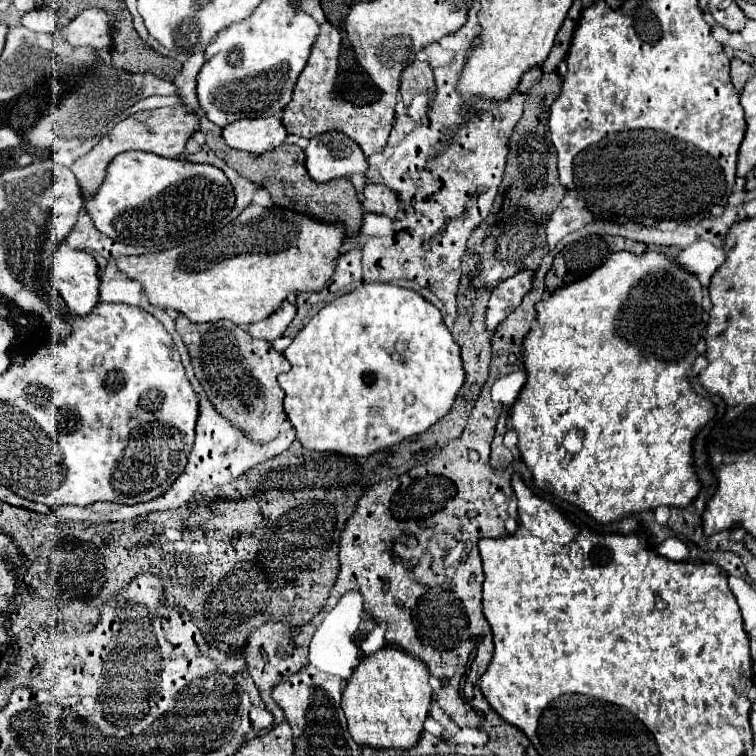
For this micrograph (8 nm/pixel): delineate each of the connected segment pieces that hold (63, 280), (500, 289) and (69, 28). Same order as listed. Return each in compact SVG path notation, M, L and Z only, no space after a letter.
M61 242L53 258L51 280L61 292L65 304L79 316L85 316L99 302L97 262L83 250L73 250Z
M523 270L521 274L515 274L507 280L501 282L501 286L497 286L491 294L489 300L489 308L487 308L487 330L493 332L499 322L513 312L523 296L533 288L533 270Z
M89 8L77 14L73 22L57 30L73 46L93 46L97 50L111 46L111 18L105 10Z

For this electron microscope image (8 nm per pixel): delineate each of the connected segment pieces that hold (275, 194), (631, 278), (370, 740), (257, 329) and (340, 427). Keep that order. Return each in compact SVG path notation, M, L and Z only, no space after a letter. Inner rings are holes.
M205 116L201 118L201 130L207 136L207 146L221 158L225 160L231 168L235 168L241 176L263 184L269 192L271 192L271 200L277 206L285 206L291 208L295 212L301 214L311 214L315 218L325 218L325 222L341 222L347 226L349 236L353 236L359 226L361 226L361 218L363 218L363 206L361 202L357 202L357 192L353 188L353 184L349 182L349 178L337 178L333 182L327 184L317 184L309 178L307 170L305 170L305 156L303 150L299 146L293 144L283 144L283 148L287 150L273 150L273 154L277 152L277 158L269 160L269 156L253 156L247 152L239 152L229 148L223 140L221 140L221 128L215 126L213 122L209 122Z
M647 250L641 256L635 256L631 252L611 254L605 260L605 266L599 266L597 270L593 270L593 274L587 274L585 278L581 278L581 282L571 282L569 286L561 286L561 290L553 290L553 294L547 294L541 302L535 304L537 322L531 328L531 332L525 336L525 342L523 342L527 384L511 408L511 426L519 434L517 448L521 452L521 458L529 466L533 474L533 482L541 490L547 490L559 496L561 500L567 500L583 508L589 516L593 516L601 524L609 524L631 512L655 510L657 506L663 506L663 504L665 506L687 506L697 498L701 490L701 480L693 466L695 464L693 462L693 442L695 442L695 436L701 432L701 428L715 416L715 406L693 390L689 376L687 376L687 372L695 364L695 358L699 356L697 344L707 334L705 326L707 326L709 314L707 314L707 308L703 306L703 300L705 300L703 286L693 272L685 270L671 256L663 252ZM571 428L575 428L583 438L583 448L577 454L569 454L561 444L563 436Z
M383 646L381 650L363 656L343 690L343 712L349 734L355 742L373 748L411 748L423 732L423 722L429 714L431 686L429 668L419 658L411 658L405 650Z
M285 302L277 312L273 312L269 318L261 320L261 322L255 322L255 324L249 324L247 330L253 338L261 338L261 340L267 340L267 342L273 342L277 336L281 336L285 332L285 328L293 322L295 318L295 304L291 302Z
M363 284L355 288L353 292L335 298L331 304L327 304L323 310L319 310L311 322L293 338L291 346L283 352L283 356L291 362L291 370L287 374L279 376L279 386L285 390L285 414L289 422L293 424L297 432L297 440L315 452L339 452L343 456L369 456L381 448L389 448L409 436L417 436L425 432L429 426L433 426L439 418L443 418L449 408L453 406L453 400L463 386L465 372L461 366L461 354L457 350L457 344L453 342L453 336L449 330L445 330L441 312L427 302L421 294L409 288L401 288L395 284Z

